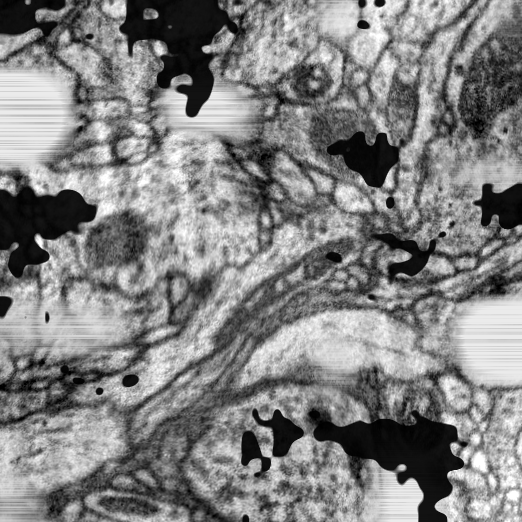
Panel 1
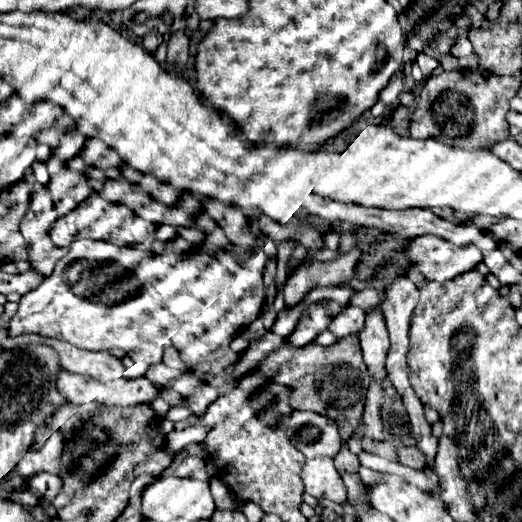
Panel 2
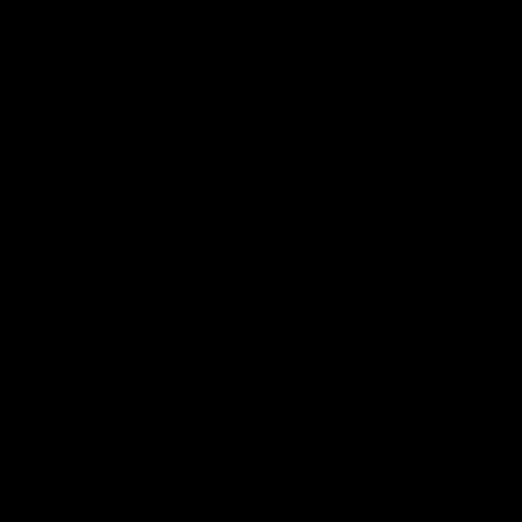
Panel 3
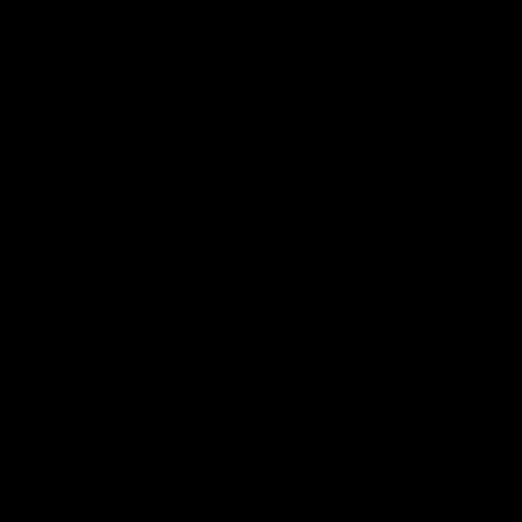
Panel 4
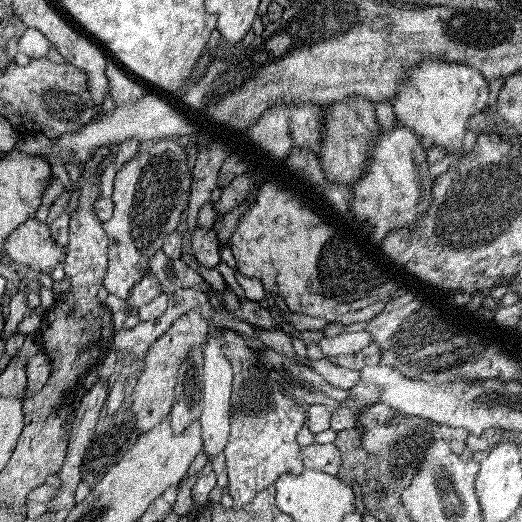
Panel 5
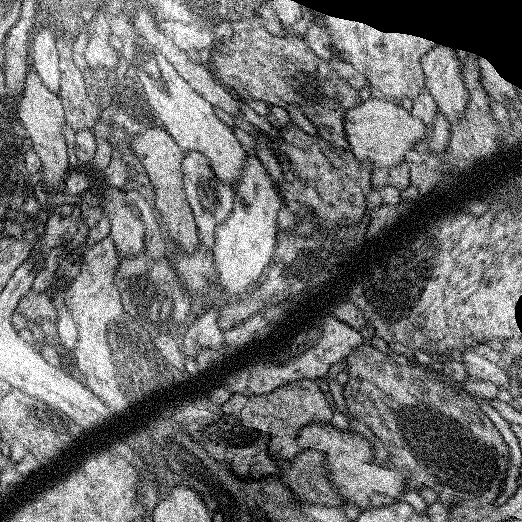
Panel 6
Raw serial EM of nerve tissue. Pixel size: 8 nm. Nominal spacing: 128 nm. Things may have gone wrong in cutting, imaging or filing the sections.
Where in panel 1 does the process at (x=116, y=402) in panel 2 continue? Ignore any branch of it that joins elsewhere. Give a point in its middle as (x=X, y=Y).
(x=107, y=108)

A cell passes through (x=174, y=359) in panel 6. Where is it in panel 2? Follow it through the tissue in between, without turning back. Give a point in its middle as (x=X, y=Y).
(x=374, y=338)

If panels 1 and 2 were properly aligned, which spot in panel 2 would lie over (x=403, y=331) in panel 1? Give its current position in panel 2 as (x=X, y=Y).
(x=433, y=191)

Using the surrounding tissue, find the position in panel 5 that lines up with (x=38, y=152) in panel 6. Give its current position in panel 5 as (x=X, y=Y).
(x=9, y=363)

